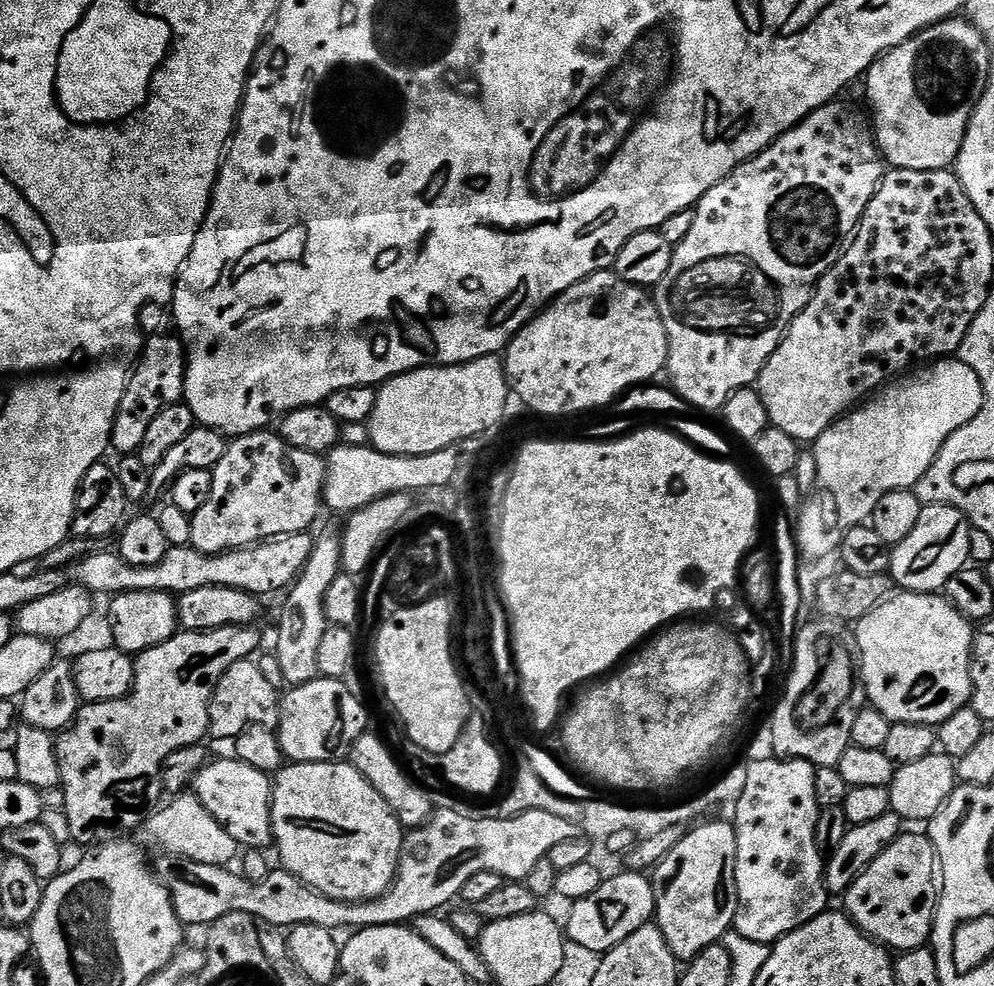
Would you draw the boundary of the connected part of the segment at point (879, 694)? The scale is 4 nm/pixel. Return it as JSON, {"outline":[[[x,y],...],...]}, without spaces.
{"outline":[[[906,592],[889,595],[884,603],[879,604],[872,612],[868,612],[859,620],[854,628],[854,648],[858,653],[858,676],[862,681],[866,700],[873,708],[877,708],[893,724],[930,724],[939,726],[950,718],[950,714],[958,714],[958,710],[969,707],[972,698],[972,641],[974,639],[973,625],[943,594],[930,592]]]}

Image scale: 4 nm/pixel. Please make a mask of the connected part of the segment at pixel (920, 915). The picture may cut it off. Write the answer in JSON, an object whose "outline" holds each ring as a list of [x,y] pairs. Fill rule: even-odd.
{"outline":[[[901,834],[847,890],[843,907],[860,931],[889,949],[923,948],[929,943],[938,903],[936,848],[927,835]]]}

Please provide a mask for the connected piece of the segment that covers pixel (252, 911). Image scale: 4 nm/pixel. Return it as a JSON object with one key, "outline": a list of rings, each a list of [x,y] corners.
{"outline":[[[448,808],[445,812],[433,811],[432,819],[420,828],[411,829],[404,838],[404,853],[400,855],[400,865],[396,871],[396,881],[383,892],[377,900],[367,900],[361,904],[347,904],[341,900],[331,900],[321,892],[313,892],[296,876],[283,870],[272,870],[265,881],[255,884],[245,880],[239,871],[228,866],[218,864],[203,864],[193,860],[184,860],[180,856],[161,855],[160,861],[154,864],[154,871],[161,884],[168,889],[172,896],[172,905],[178,914],[181,924],[204,924],[210,926],[218,918],[231,912],[245,912],[256,920],[265,920],[274,926],[291,930],[297,924],[313,924],[323,928],[339,930],[359,930],[361,928],[377,928],[387,924],[403,925],[411,922],[417,916],[426,916],[440,910],[443,904],[451,905],[459,897],[462,886],[466,886],[469,878],[474,878],[482,870],[490,870],[494,874],[504,877],[508,882],[527,881],[530,870],[538,866],[538,862],[548,859],[550,850],[561,842],[577,839],[577,825],[566,818],[558,818],[558,814],[546,814],[542,810],[530,810],[517,816],[497,818],[495,815],[484,816],[479,820],[476,816],[463,816],[460,812]]]}

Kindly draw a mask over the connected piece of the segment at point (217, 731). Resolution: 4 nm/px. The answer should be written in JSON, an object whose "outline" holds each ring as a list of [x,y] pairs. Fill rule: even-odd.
{"outline":[[[249,658],[234,662],[218,682],[212,695],[212,705],[208,711],[208,727],[211,735],[220,740],[235,741],[252,724],[265,724],[275,729],[280,722],[281,697],[276,696],[276,688],[268,681],[268,676]]]}

